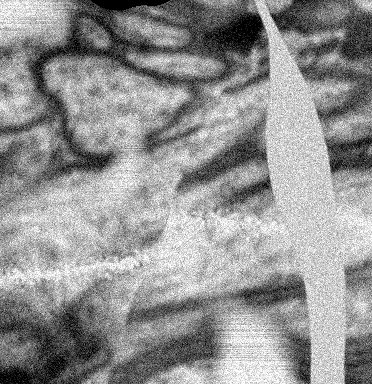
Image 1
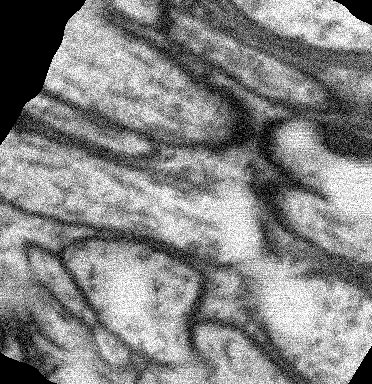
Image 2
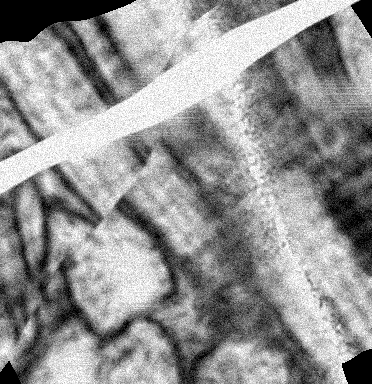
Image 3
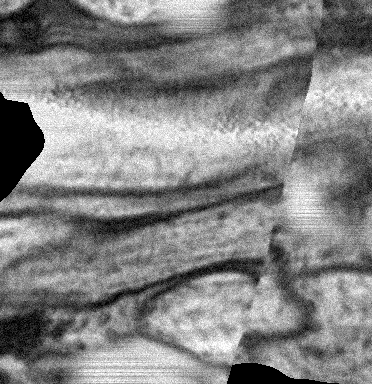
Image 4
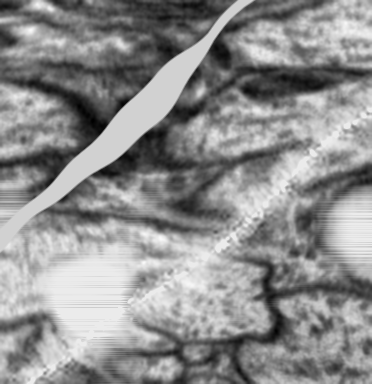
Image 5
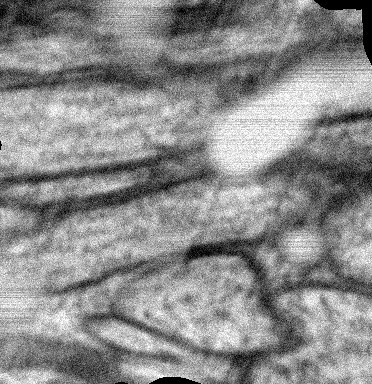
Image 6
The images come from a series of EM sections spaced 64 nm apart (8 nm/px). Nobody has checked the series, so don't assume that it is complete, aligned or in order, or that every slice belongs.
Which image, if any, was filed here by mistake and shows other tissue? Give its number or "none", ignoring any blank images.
none

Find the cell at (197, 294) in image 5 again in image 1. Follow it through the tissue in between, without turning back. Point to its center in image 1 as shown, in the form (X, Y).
(103, 104)

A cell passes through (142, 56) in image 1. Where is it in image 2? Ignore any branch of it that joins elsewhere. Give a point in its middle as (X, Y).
(46, 268)

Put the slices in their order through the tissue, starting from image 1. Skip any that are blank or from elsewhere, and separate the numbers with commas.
1, 4, 6, 2, 3, 5

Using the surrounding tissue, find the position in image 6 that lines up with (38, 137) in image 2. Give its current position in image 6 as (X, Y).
(31, 223)

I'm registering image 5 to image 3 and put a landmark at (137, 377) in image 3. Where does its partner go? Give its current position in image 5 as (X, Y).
(343, 340)

